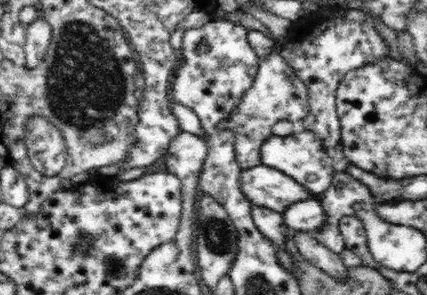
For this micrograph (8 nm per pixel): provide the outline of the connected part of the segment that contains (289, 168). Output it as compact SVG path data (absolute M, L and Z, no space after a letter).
M301 129L295 130L287 137L272 135L261 148L261 164L276 168L280 172L291 176L298 184L309 190L316 197L321 196L331 186L334 175L333 158L328 157L324 146L321 145L314 133Z

